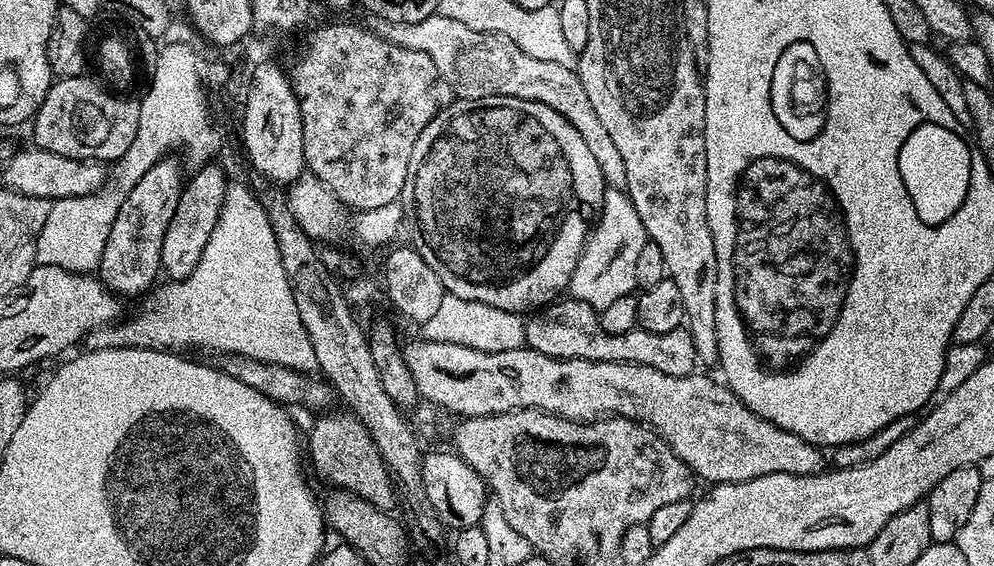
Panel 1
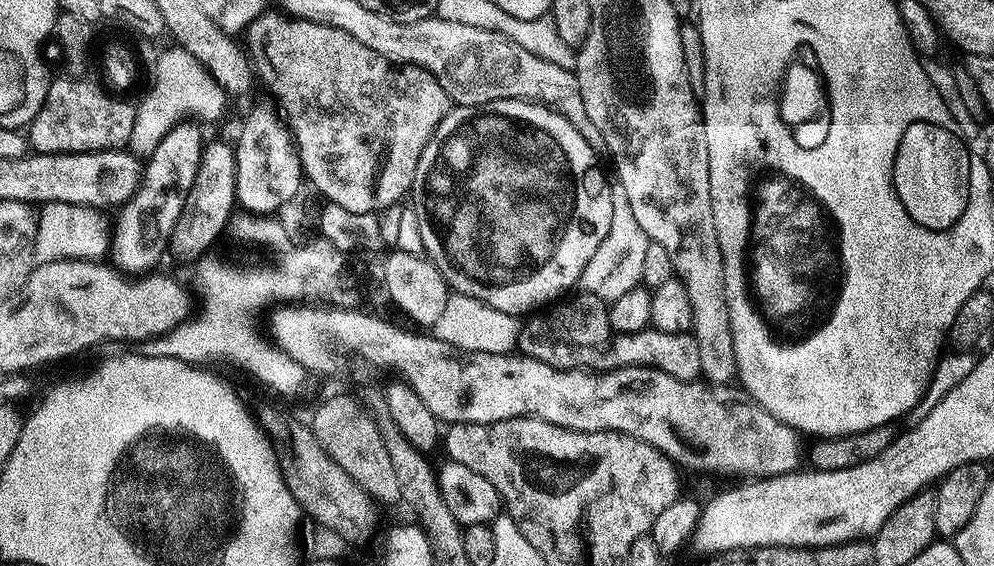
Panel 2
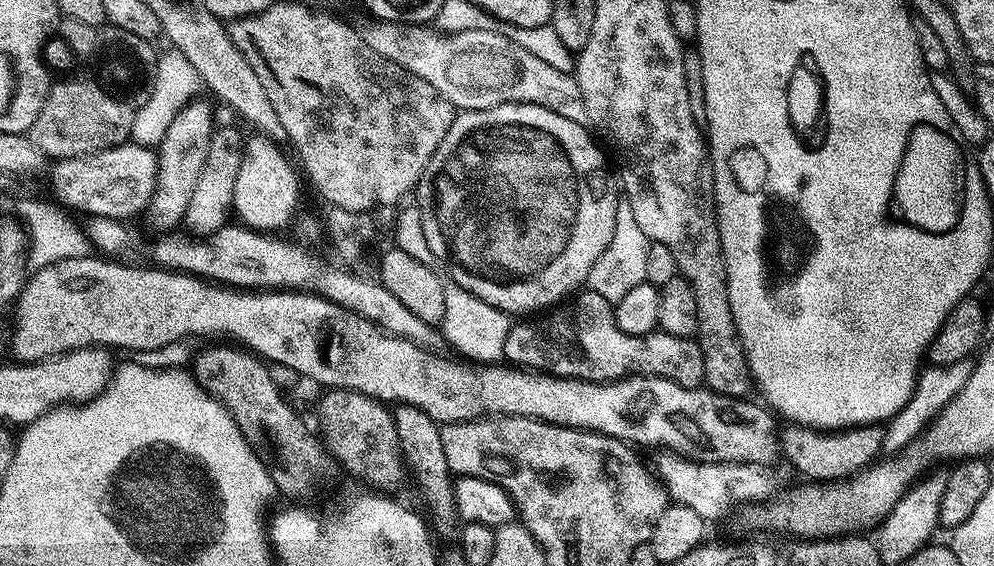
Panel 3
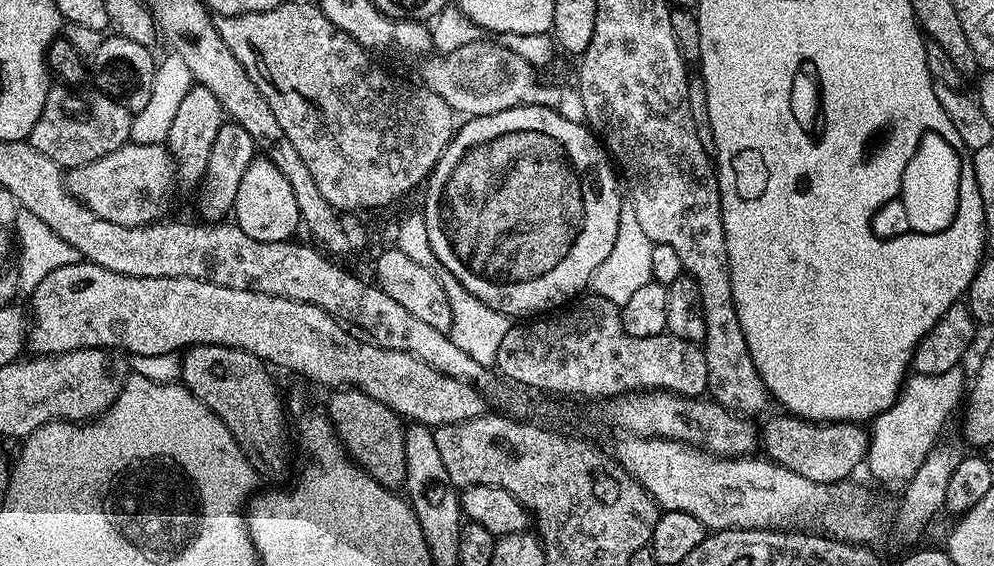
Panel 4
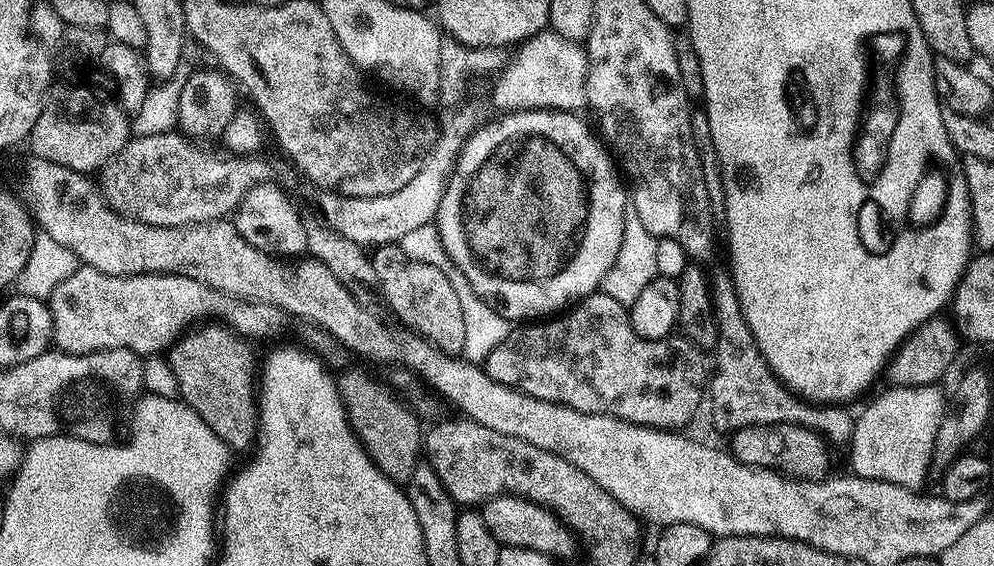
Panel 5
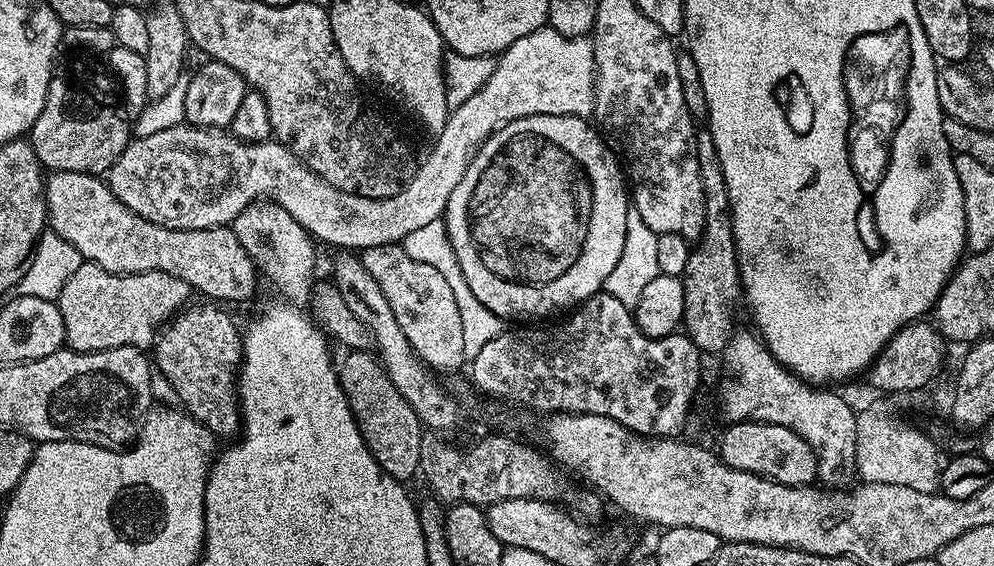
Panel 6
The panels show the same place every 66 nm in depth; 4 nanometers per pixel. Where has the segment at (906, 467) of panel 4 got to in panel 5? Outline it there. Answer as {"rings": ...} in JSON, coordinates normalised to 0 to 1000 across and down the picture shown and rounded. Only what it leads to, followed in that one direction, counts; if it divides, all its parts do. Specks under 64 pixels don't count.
{"rings":[[[934,678],[932,682],[907,684],[900,680],[895,689],[881,701],[858,744],[858,760],[853,788],[855,788],[856,832],[873,848],[899,852],[908,862],[925,864],[932,837],[935,839],[938,818],[940,774],[943,772],[944,753],[953,726],[953,698],[948,682]]]}

